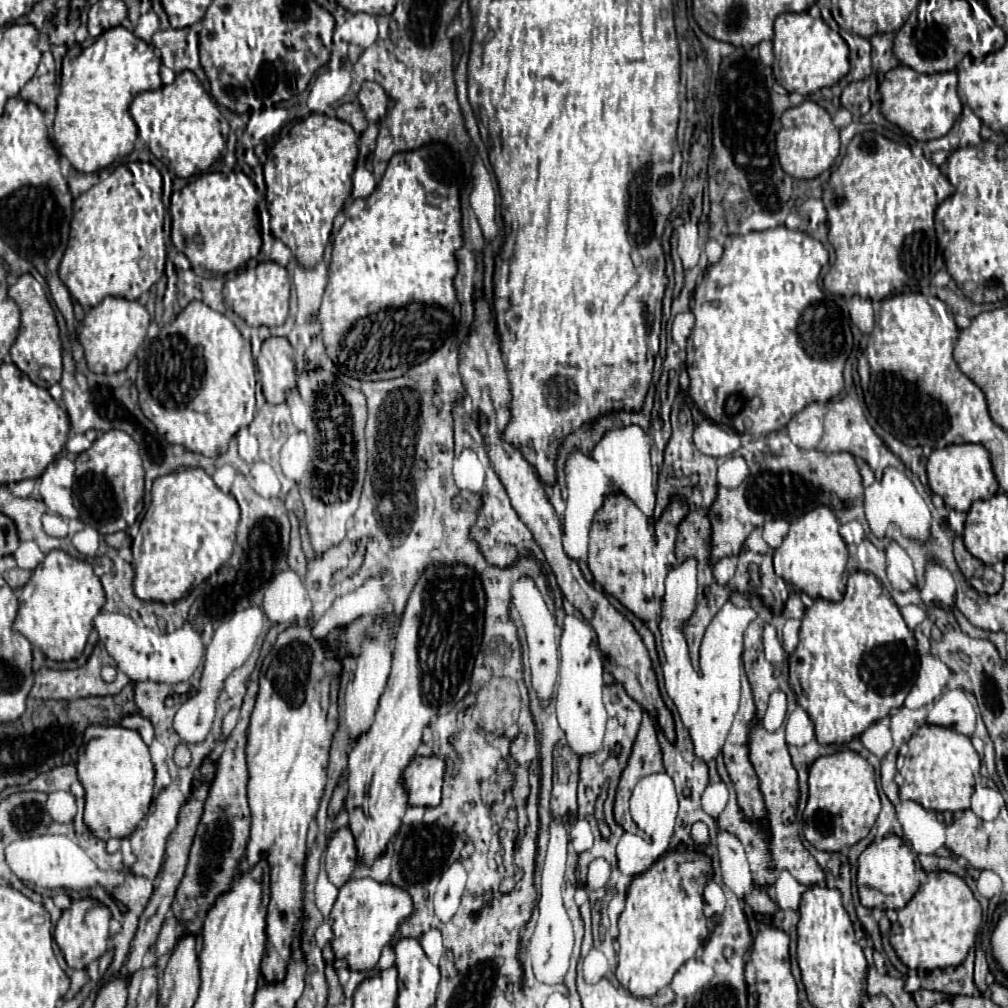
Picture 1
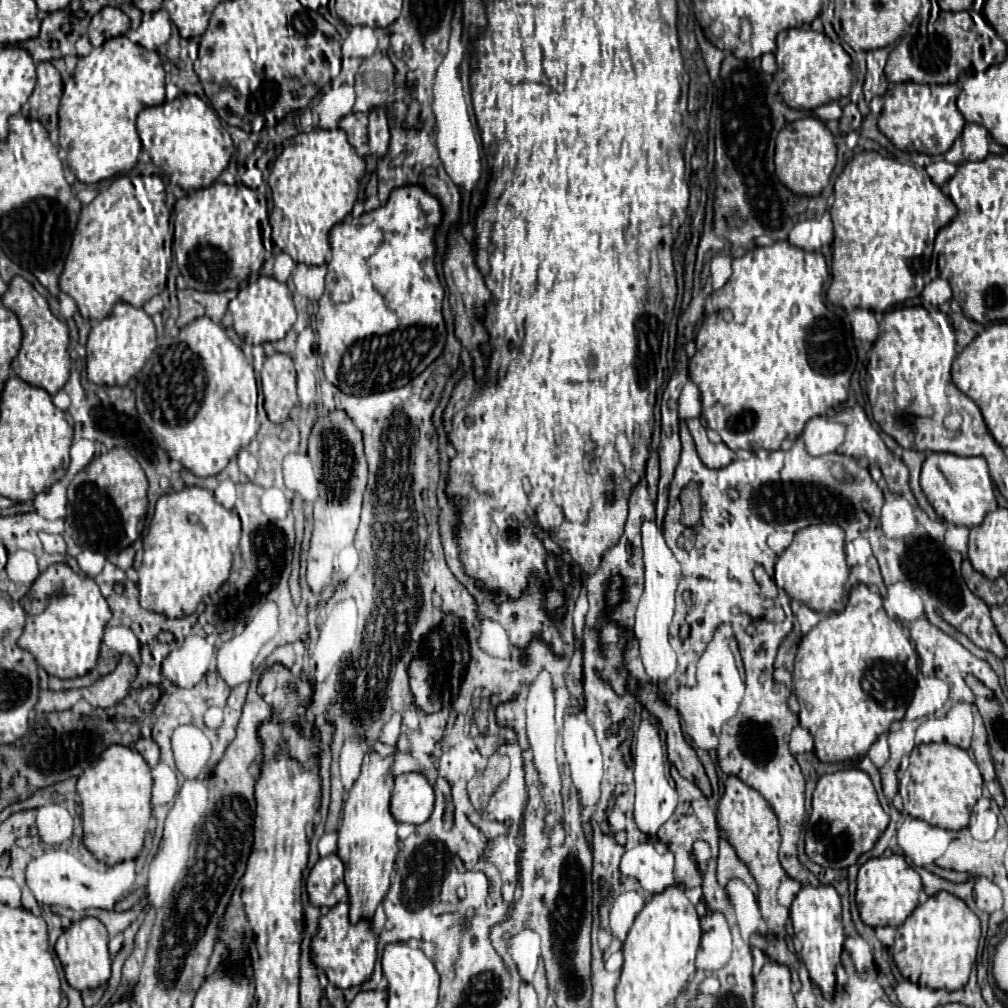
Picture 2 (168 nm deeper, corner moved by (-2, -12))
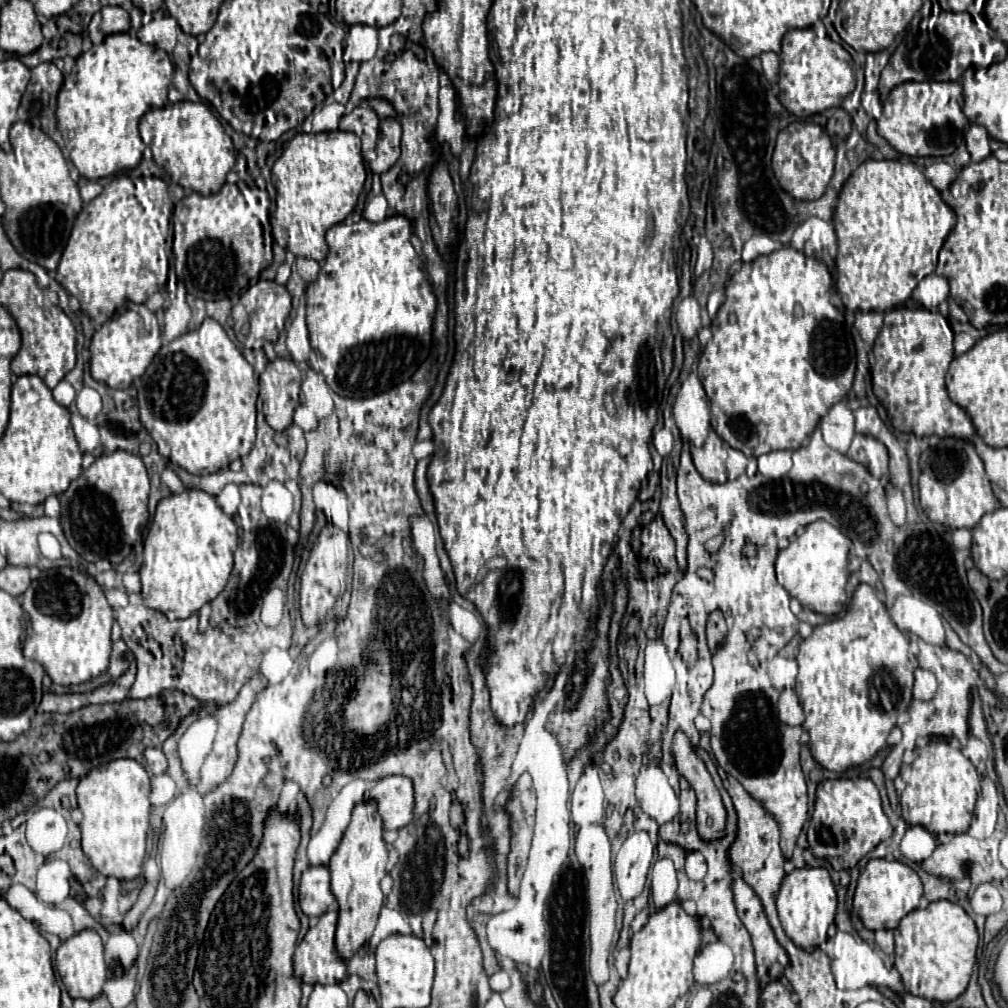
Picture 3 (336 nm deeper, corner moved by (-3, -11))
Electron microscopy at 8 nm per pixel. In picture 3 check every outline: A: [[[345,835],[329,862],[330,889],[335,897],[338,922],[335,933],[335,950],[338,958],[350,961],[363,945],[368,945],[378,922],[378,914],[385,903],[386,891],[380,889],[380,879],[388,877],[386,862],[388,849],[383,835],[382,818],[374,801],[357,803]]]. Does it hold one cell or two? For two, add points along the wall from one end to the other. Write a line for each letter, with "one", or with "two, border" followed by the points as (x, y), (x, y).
A: one

